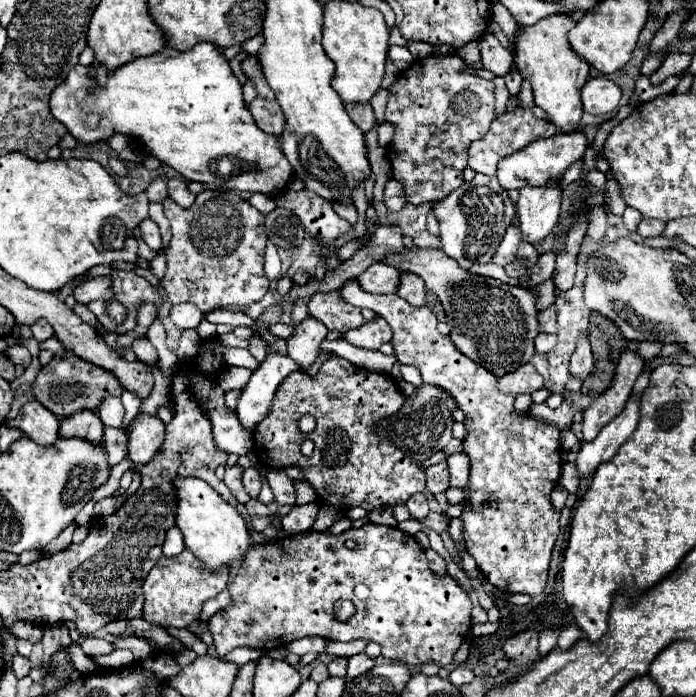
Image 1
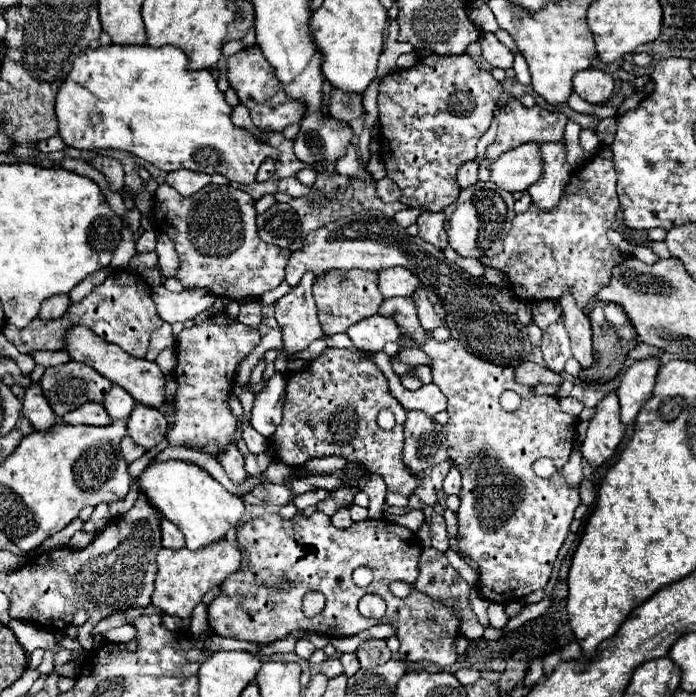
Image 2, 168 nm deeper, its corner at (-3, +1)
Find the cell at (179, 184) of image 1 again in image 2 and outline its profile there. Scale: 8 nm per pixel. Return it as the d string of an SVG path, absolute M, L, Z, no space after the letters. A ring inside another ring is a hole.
M173 171L167 173L167 185L175 187L183 197L191 197L193 193L201 191L205 185L209 185L207 173L193 173L193 171Z

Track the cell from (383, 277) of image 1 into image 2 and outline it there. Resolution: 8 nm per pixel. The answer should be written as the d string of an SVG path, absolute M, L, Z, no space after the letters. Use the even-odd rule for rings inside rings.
M403 267L379 271L379 291L383 297L407 297L419 287L419 279Z

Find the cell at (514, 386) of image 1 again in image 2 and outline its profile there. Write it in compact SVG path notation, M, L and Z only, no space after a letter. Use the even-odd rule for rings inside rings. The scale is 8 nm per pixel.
M525 361L525 363L521 363L515 369L515 381L521 383L521 385L527 385L527 387L535 387L539 383L559 385L559 383L563 383L563 377L557 375L557 373L553 373L547 367L541 367L541 365L533 363L533 361Z

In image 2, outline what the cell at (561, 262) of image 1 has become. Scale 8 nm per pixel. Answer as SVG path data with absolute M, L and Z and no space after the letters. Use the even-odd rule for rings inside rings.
M565 291L559 299L563 309L563 319L567 333L571 337L571 351L573 357L581 363L581 367L591 367L593 363L593 351L591 351L591 323L589 317L577 307L573 295Z

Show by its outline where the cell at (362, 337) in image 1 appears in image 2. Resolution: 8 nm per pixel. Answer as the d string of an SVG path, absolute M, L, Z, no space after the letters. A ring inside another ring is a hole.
M373 315L373 317L367 317L367 319L351 325L347 335L357 349L381 351L385 347L385 343L397 341L401 337L401 331L393 319Z

